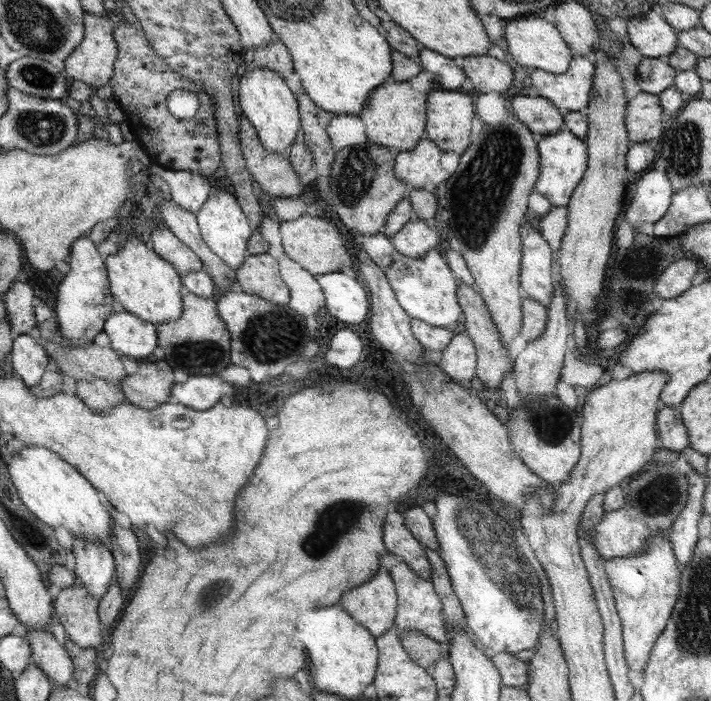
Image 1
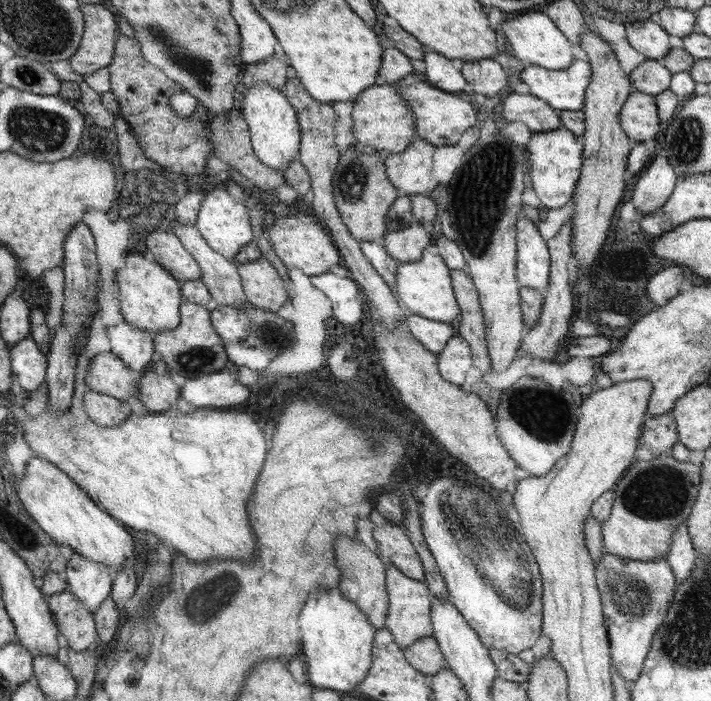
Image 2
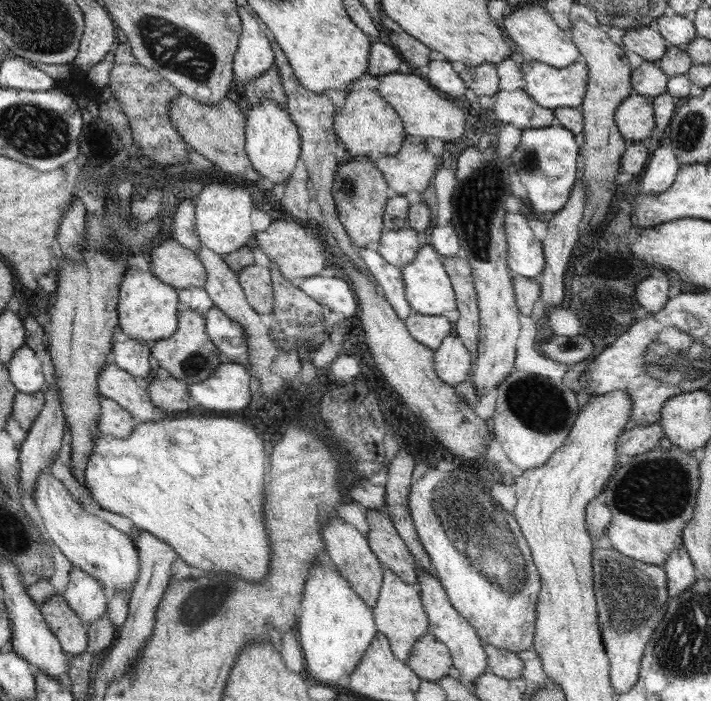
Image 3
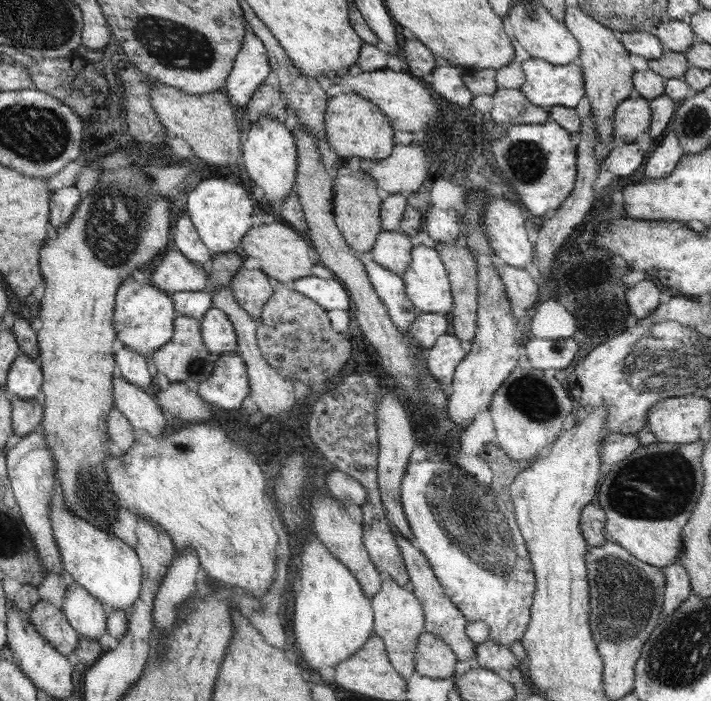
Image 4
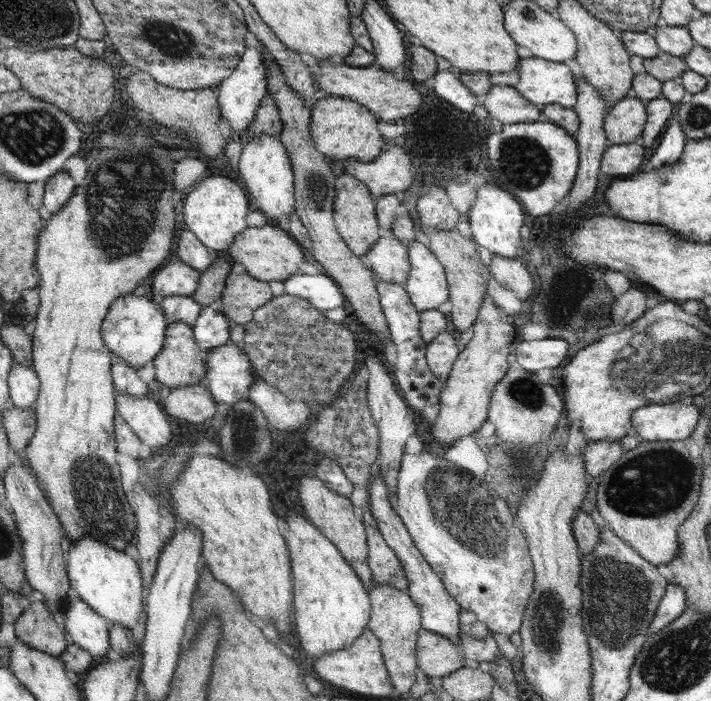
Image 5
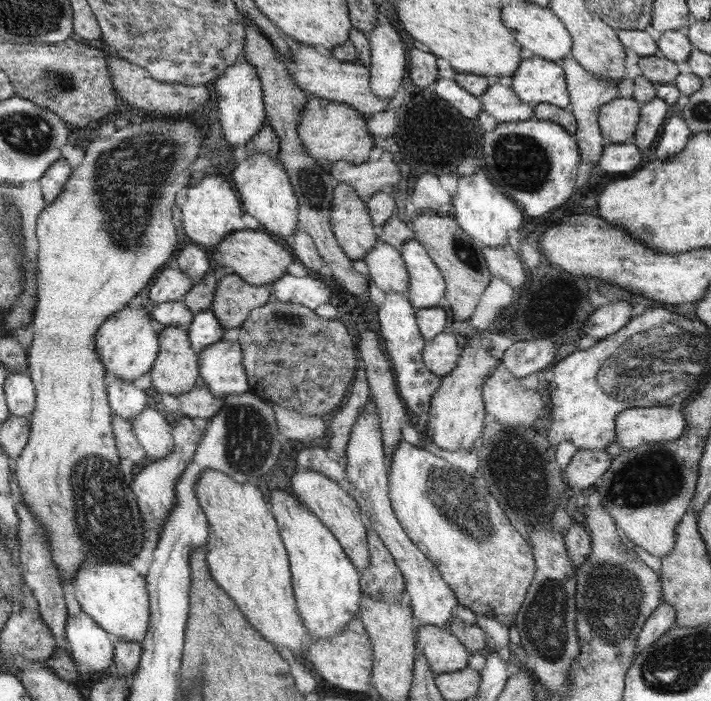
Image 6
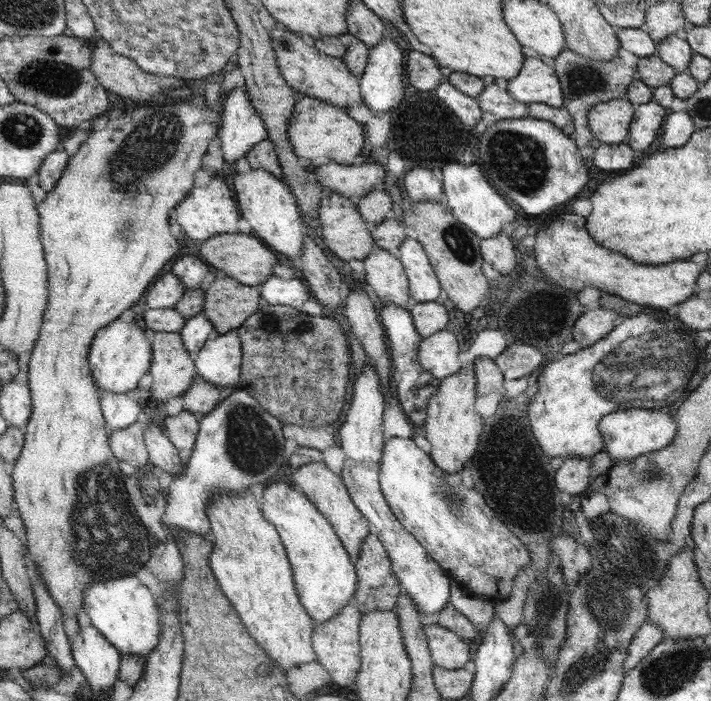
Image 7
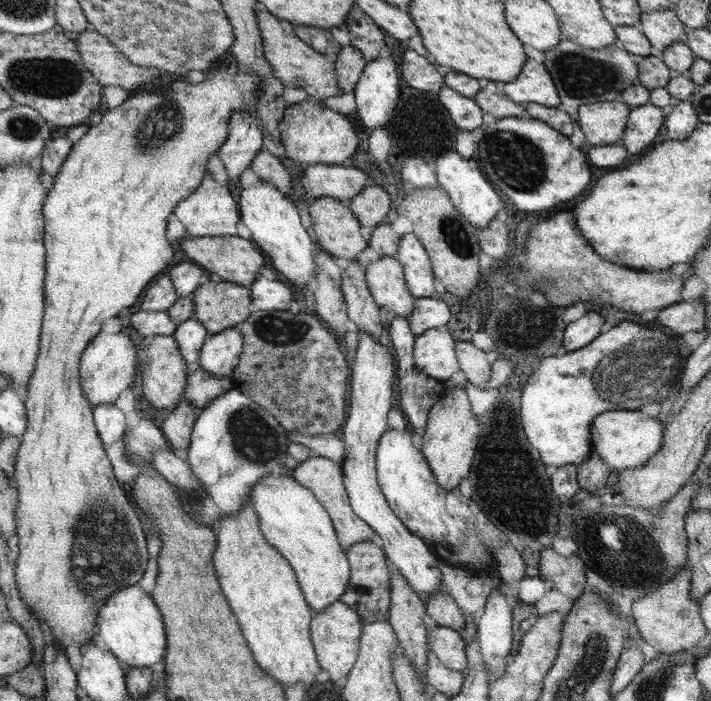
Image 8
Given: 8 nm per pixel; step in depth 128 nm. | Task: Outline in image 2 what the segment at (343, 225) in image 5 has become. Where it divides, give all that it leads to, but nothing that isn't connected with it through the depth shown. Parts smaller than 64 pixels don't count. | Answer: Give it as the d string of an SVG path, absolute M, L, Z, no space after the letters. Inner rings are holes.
M354 147L339 157L333 177L335 206L356 240L376 241L376 238L384 236L387 226L393 231L408 228L417 222L412 214L409 196L401 194L389 179L384 154ZM384 220L387 220L387 226L384 226Z

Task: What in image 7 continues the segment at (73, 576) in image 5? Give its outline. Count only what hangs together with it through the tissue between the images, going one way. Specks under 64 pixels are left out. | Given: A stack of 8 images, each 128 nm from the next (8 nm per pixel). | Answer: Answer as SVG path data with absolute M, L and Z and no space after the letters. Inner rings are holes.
M134 574L91 583L85 590L83 609L90 617L91 622L88 624L104 634L121 655L146 658L157 649L161 641L161 616L156 600Z

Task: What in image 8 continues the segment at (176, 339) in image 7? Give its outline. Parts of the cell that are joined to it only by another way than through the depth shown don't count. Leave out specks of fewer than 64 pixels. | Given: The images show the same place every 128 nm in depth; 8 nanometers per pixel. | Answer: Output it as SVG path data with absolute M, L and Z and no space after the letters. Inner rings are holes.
M154 335L144 345L144 363L142 368L142 384L144 398L156 409L173 410L180 403L188 384L189 372L186 370L185 357L177 339L173 336Z

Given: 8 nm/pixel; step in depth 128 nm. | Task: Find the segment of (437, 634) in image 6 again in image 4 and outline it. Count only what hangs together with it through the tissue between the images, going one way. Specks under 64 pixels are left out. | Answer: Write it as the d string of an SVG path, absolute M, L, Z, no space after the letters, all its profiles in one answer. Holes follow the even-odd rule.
M425 632L417 643L416 671L420 676L444 680L452 677L456 654L450 646L433 633Z

